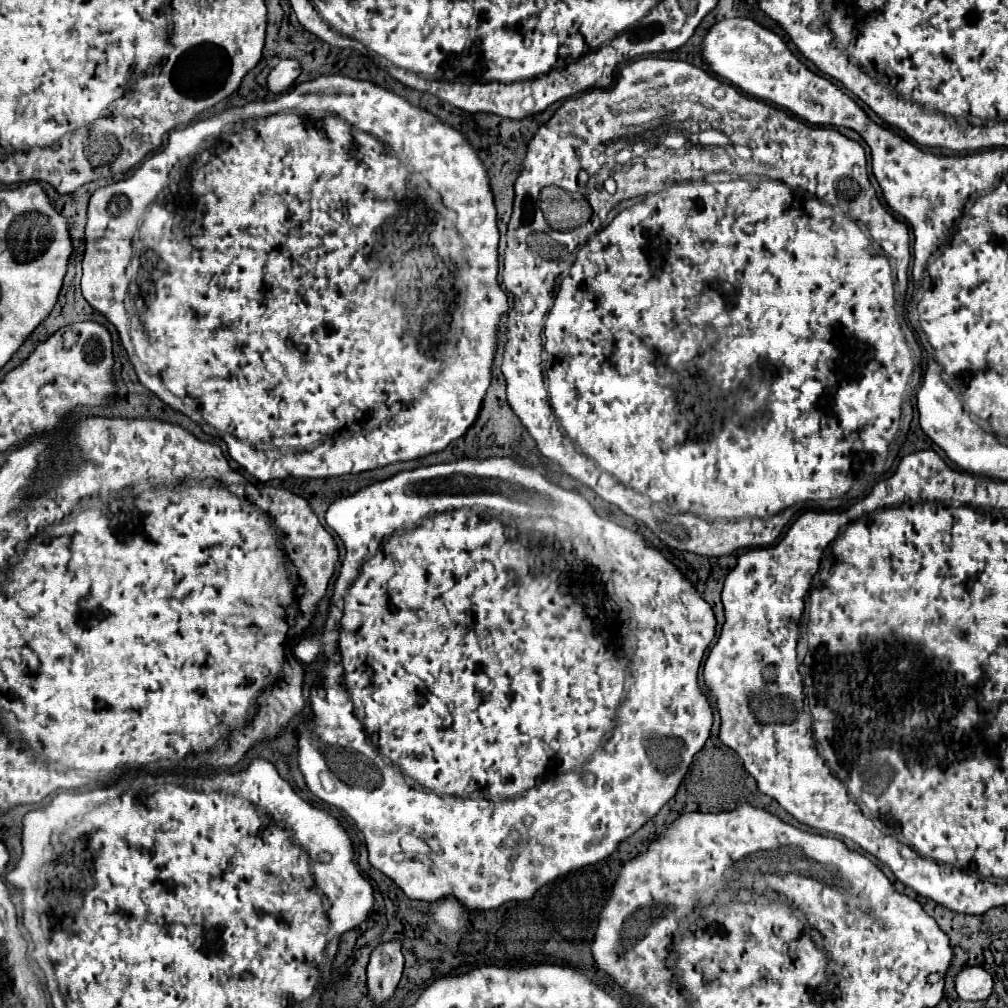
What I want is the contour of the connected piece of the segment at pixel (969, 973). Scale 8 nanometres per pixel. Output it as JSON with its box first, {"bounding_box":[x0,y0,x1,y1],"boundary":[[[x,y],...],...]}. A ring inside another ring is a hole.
{"bounding_box":[956,968,992,1000],"boundary":[[[964,968],[956,976],[956,992],[962,1000],[986,1000],[992,994],[992,976],[984,968]]]}

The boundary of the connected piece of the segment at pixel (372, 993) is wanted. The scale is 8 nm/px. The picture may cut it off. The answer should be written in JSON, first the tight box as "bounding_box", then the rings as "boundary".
{"bounding_box":[368,940,404,1004],"boundary":[[[400,940],[384,942],[378,948],[374,948],[368,964],[368,998],[372,1004],[382,1004],[388,998],[392,998],[404,968],[404,956],[402,956],[402,944]]]}

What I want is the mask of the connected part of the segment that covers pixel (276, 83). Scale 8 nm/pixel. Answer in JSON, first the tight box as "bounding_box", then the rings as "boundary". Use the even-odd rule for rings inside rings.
{"bounding_box":[268,60,302,94],"boundary":[[[282,60],[268,74],[268,90],[272,94],[286,92],[296,82],[296,78],[300,76],[300,72],[302,72],[302,68],[300,68],[298,60]]]}

